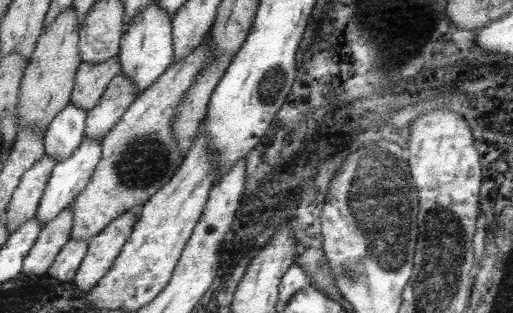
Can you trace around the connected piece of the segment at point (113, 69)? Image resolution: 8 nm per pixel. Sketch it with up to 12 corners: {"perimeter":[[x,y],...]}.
{"perimeter":[[118,55],[82,62],[70,104],[90,112],[111,79],[121,73]]}

